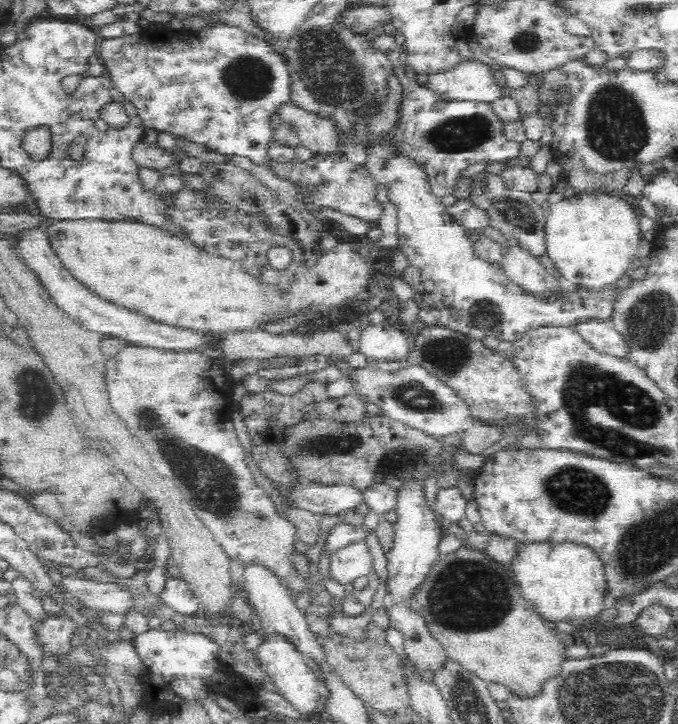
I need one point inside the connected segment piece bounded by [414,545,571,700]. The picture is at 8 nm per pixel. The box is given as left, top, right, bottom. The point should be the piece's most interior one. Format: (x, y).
(472, 606)

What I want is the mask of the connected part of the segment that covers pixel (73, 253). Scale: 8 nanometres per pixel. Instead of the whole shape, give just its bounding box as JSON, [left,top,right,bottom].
[45,220,370,336]

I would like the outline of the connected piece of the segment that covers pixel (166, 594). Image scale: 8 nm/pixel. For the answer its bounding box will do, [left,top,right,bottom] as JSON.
[159,574,199,616]

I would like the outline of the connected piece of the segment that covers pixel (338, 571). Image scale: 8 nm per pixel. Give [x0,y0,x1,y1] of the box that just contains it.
[330,539,372,584]

